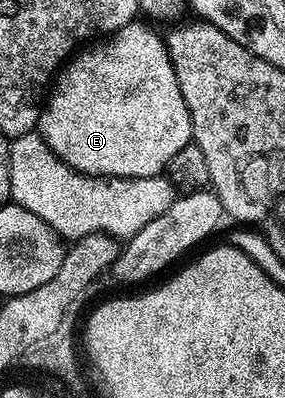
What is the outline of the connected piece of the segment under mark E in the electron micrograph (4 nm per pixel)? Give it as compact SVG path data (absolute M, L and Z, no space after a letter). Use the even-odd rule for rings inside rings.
M137 19L131 21L126 27L122 27L117 33L109 33L103 39L81 48L57 72L46 96L42 102L40 111L40 124L38 132L40 138L58 155L71 169L77 169L80 173L89 173L92 177L159 177L167 170L178 151L192 141L192 124L190 123L190 111L186 107L186 99L182 99L182 91L178 87L178 75L174 75L172 60L168 54L168 47L163 36L160 37L151 29L151 24Z

